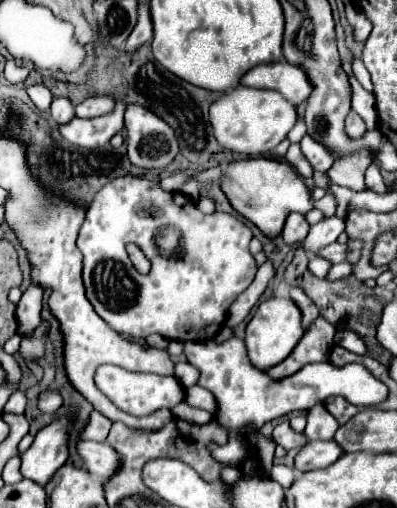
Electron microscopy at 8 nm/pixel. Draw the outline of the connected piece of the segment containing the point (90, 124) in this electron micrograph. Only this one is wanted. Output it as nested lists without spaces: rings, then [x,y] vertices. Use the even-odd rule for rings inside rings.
[[[116,102],[116,108],[112,114],[108,116],[100,116],[100,118],[74,118],[72,122],[60,126],[60,134],[82,148],[88,150],[96,150],[102,148],[116,132],[122,130],[124,126],[124,104]]]

